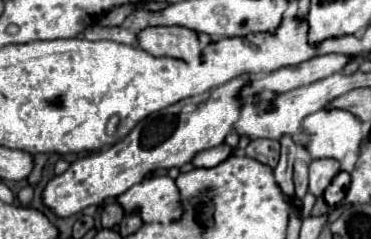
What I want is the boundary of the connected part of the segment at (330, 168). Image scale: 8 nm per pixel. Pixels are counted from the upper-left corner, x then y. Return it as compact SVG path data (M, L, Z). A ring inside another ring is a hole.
M321 159L321 161L311 161L309 165L309 191L315 197L321 197L327 185L333 181L333 177L341 171L339 161L333 159Z

